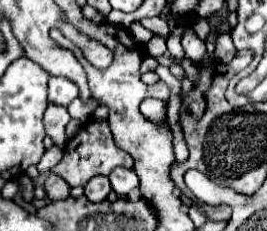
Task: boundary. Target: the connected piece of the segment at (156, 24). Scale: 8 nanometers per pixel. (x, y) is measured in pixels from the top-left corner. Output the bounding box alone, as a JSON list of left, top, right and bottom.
[141,18,169,36]

